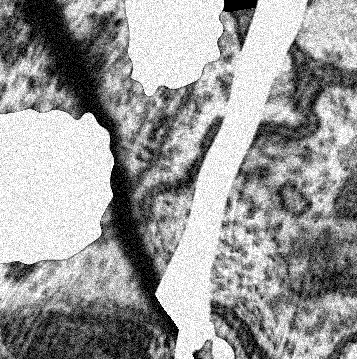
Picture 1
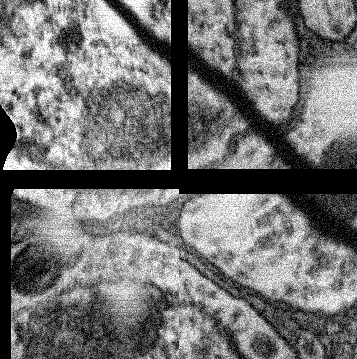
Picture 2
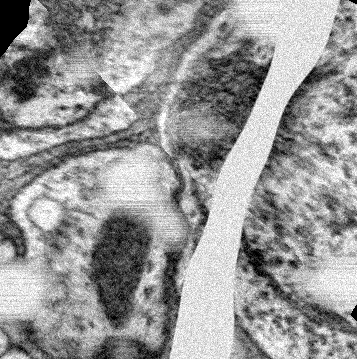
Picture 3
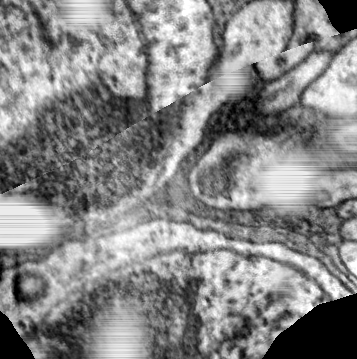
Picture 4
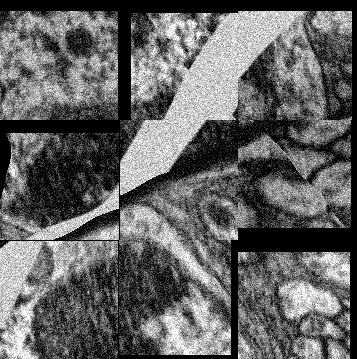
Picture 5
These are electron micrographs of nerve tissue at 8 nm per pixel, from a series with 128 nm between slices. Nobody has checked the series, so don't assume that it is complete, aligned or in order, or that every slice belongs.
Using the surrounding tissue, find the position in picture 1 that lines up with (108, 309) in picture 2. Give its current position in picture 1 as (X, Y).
(102, 321)

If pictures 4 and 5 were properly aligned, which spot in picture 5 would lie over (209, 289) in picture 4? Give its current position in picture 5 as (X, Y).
(178, 330)

